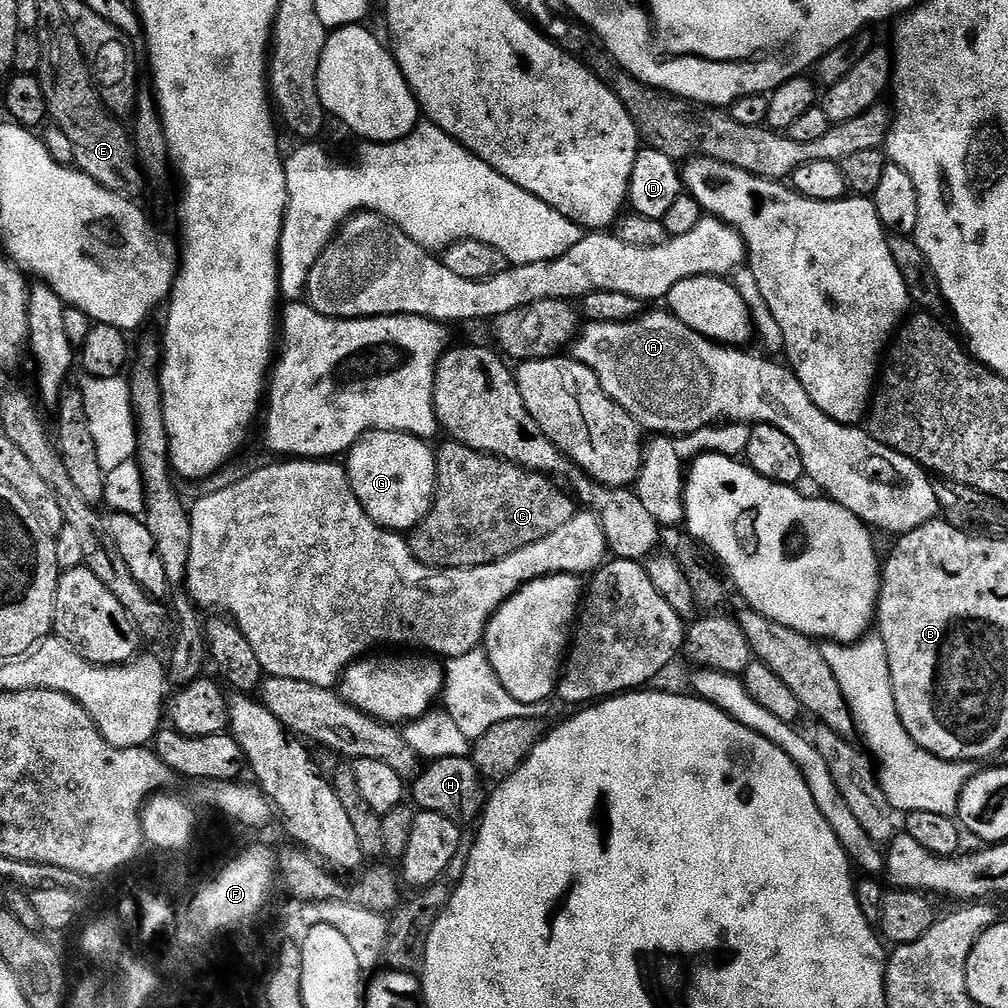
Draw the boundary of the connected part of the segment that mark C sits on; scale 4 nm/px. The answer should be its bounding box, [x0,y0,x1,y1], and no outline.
[406,443,578,568]

